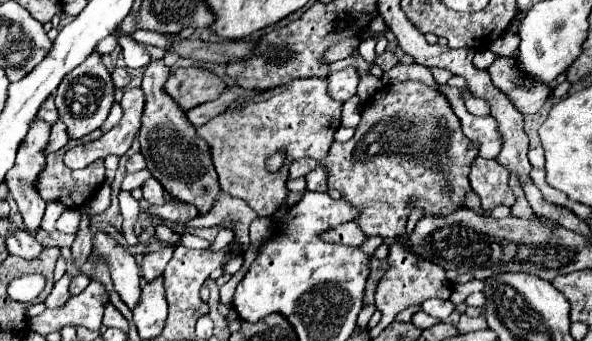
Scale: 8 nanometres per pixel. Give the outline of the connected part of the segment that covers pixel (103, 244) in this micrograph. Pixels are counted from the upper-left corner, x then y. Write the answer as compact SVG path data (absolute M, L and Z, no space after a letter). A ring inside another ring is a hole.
M97 232L93 240L97 244L97 252L107 258L115 292L129 306L129 310L133 310L137 302L141 300L141 274L139 274L135 258L127 254L125 248L121 248L105 232Z

